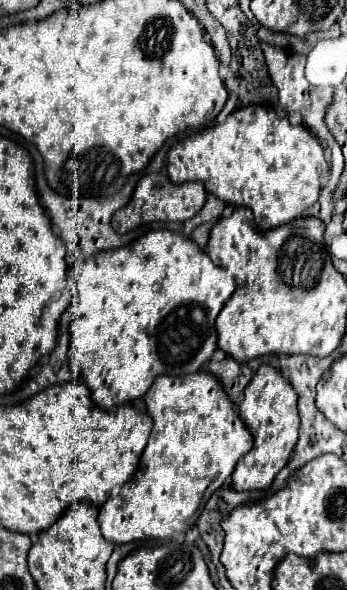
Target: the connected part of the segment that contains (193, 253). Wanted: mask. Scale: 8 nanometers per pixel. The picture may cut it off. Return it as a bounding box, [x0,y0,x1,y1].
[68,230,236,408]

